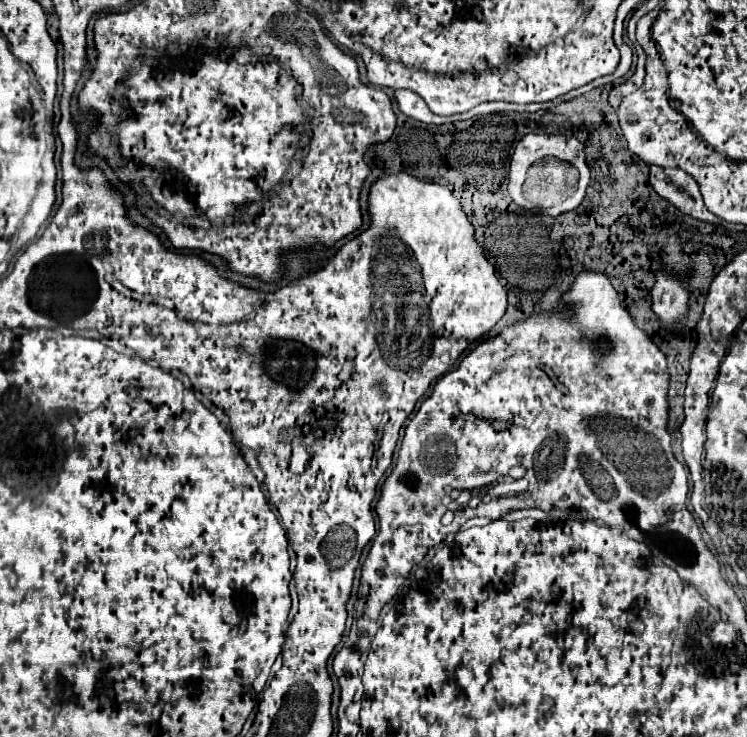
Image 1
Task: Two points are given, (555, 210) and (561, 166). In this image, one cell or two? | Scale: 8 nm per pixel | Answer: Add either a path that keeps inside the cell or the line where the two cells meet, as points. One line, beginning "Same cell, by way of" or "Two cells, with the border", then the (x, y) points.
Same cell, by way of (556, 209)

